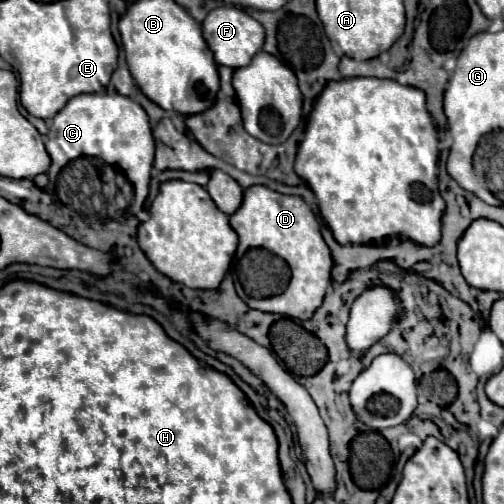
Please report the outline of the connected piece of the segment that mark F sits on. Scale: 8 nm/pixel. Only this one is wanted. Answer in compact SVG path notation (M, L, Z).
M232 5L230 7L216 7L202 21L202 37L208 43L210 51L214 53L214 59L218 65L238 69L238 67L248 65L252 55L262 49L264 27L256 19L252 19L246 11L242 11L238 7L232 7Z

